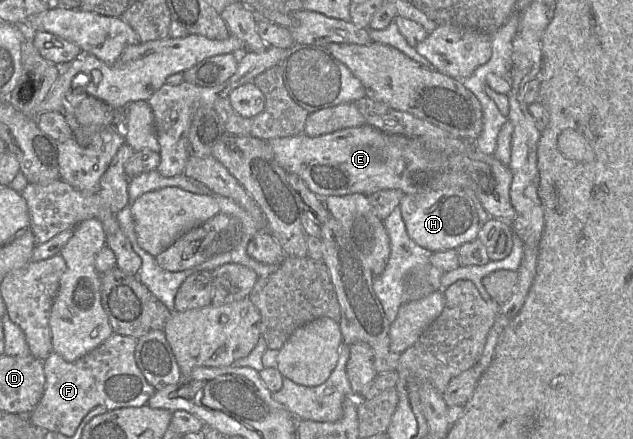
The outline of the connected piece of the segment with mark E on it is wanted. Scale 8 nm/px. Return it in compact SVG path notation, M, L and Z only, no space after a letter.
M363 125L359 127L350 127L344 128L332 133L320 135L317 137L309 137L302 134L284 138L275 138L268 141L270 146L272 147L274 159L275 161L287 172L297 174L307 185L307 187L315 193L317 196L321 198L325 198L328 196L345 196L355 193L361 193L364 195L371 195L380 190L387 189L399 189L403 191L405 194L422 194L430 191L441 190L445 188L462 188L469 189L475 193L477 196L479 203L483 207L483 209L494 219L501 220L505 223L511 224L515 217L515 210L510 202L510 187L512 182L512 172L510 168L504 164L502 164L498 159L496 159L493 154L487 155L483 153L479 153L474 149L465 154L465 155L438 155L437 153L431 153L428 149L426 149L417 138L410 138L400 134L387 134L382 132L381 130L374 128L370 125Z

